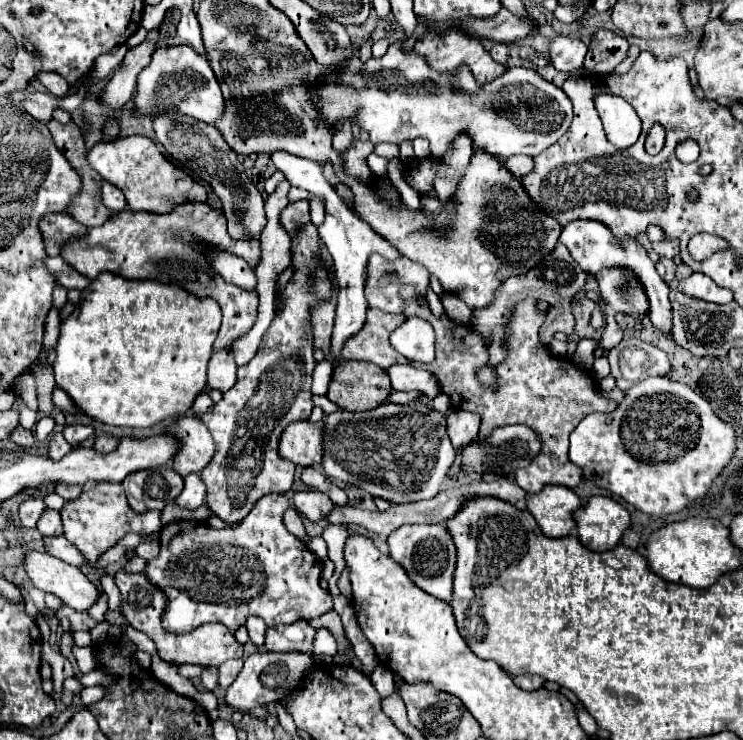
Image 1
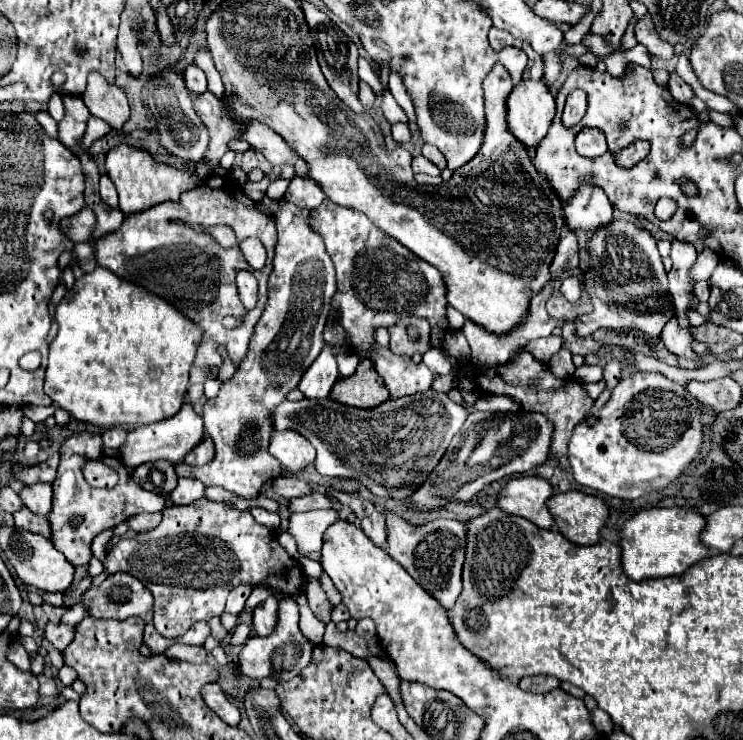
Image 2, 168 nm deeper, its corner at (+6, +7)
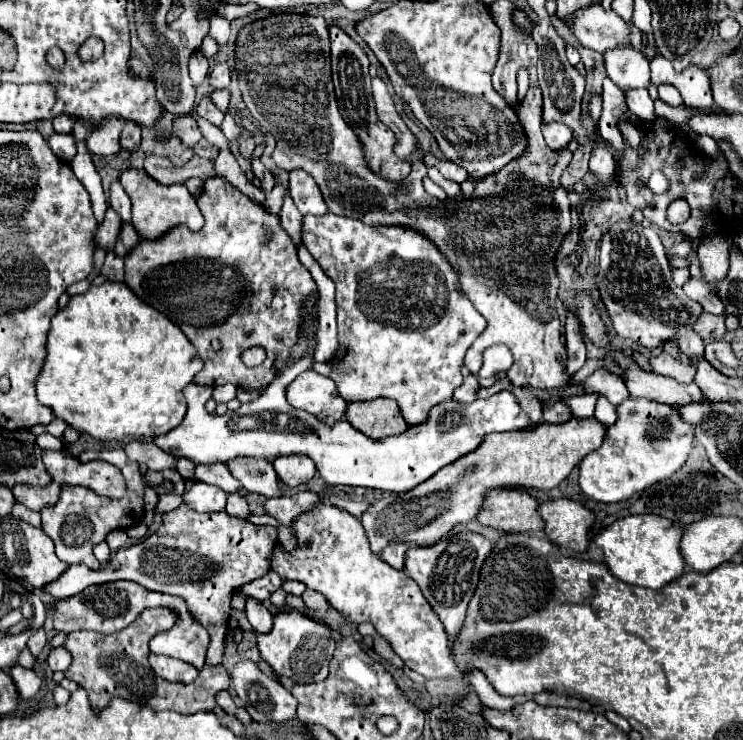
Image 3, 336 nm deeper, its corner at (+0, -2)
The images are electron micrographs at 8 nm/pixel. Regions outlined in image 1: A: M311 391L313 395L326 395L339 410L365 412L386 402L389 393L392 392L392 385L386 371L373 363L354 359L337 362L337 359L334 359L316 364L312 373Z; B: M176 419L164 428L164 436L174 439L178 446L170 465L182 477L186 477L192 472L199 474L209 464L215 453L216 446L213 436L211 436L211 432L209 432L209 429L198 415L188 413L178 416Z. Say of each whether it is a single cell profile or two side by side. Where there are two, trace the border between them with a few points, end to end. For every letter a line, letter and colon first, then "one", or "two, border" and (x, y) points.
A: two, border (337, 362), (332, 370), (326, 394)
B: one

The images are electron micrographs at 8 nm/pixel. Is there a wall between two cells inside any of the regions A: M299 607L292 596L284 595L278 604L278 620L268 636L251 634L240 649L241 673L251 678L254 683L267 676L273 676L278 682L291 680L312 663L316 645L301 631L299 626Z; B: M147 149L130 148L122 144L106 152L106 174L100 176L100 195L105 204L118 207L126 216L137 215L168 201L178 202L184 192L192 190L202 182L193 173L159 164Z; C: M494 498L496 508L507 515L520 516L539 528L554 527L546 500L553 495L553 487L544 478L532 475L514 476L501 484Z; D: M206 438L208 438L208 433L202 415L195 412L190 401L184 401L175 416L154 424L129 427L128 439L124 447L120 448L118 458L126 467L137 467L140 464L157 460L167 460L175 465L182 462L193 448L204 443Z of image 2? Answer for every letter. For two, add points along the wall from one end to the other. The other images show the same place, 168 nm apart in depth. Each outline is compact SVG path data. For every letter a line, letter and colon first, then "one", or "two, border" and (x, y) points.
A: one
B: two, border (107, 173), (115, 186), (118, 206)
C: one
D: one

